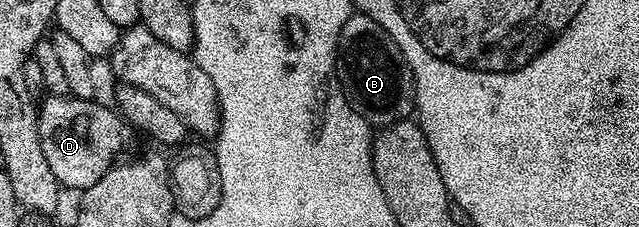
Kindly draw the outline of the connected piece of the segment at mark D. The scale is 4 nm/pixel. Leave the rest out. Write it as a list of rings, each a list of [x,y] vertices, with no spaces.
[[[79,97],[41,98],[38,105],[38,130],[40,131],[40,147],[44,151],[44,159],[48,159],[48,167],[52,167],[52,175],[63,190],[75,189],[81,191],[92,187],[114,164],[123,156],[122,153],[130,145],[131,126],[127,125],[123,114],[106,105],[101,105],[98,99],[85,101]]]

